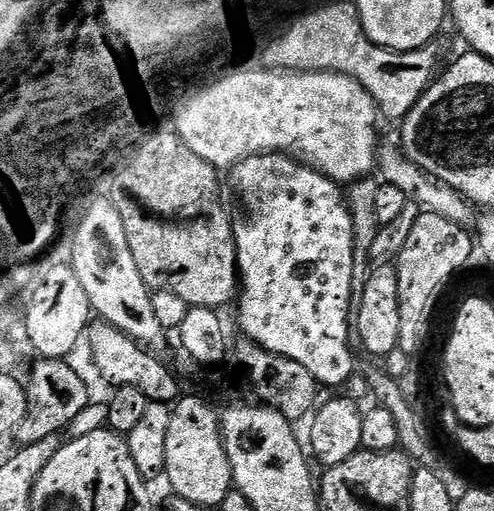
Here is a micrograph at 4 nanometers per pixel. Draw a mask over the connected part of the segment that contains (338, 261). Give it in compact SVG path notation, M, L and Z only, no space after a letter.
M265 153L244 159L236 164L231 175L237 193L248 205L248 216L235 224L236 265L240 268L242 288L238 295L241 329L256 346L310 369L317 383L325 388L346 382L352 375L348 314L354 278L355 229L345 188L323 171L288 153Z

